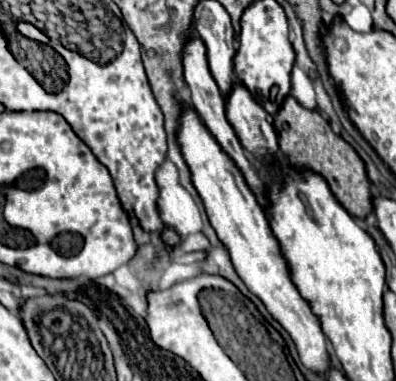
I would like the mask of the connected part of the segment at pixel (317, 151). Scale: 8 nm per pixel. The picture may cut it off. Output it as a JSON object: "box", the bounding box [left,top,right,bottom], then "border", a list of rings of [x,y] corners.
{"box":[273,95,373,217],"border":[[[289,95],[281,109],[277,111],[277,117],[273,121],[273,127],[279,137],[279,149],[287,157],[293,167],[309,167],[323,175],[323,179],[329,183],[331,193],[335,199],[355,217],[365,217],[373,211],[371,205],[371,191],[369,191],[369,179],[365,175],[365,163],[355,153],[355,149],[333,133],[329,123],[321,117],[319,111],[303,107],[293,95]]]}

